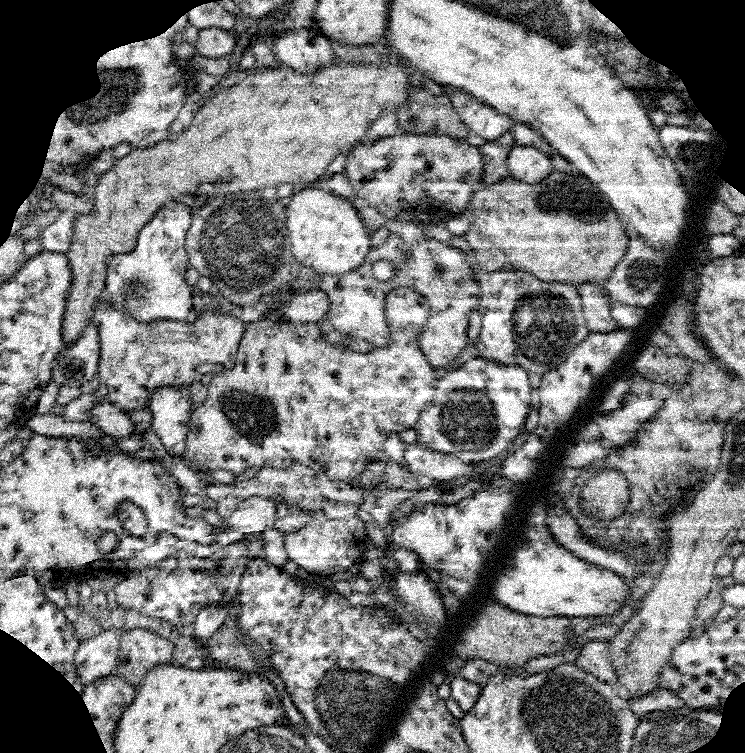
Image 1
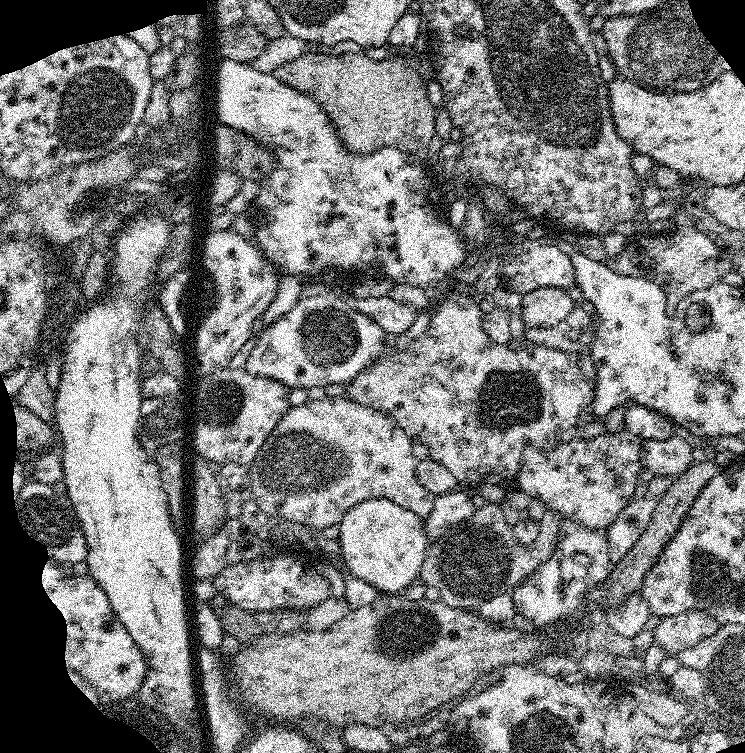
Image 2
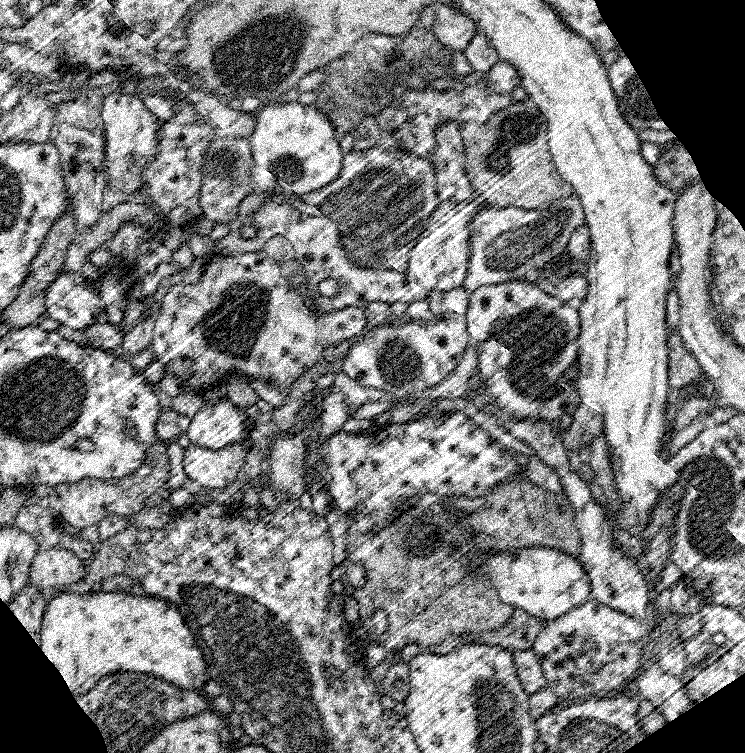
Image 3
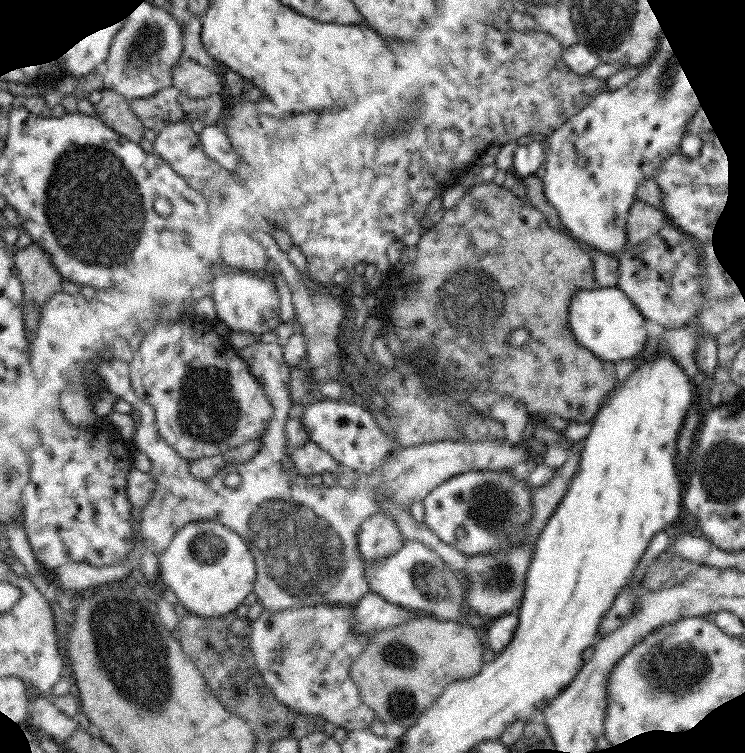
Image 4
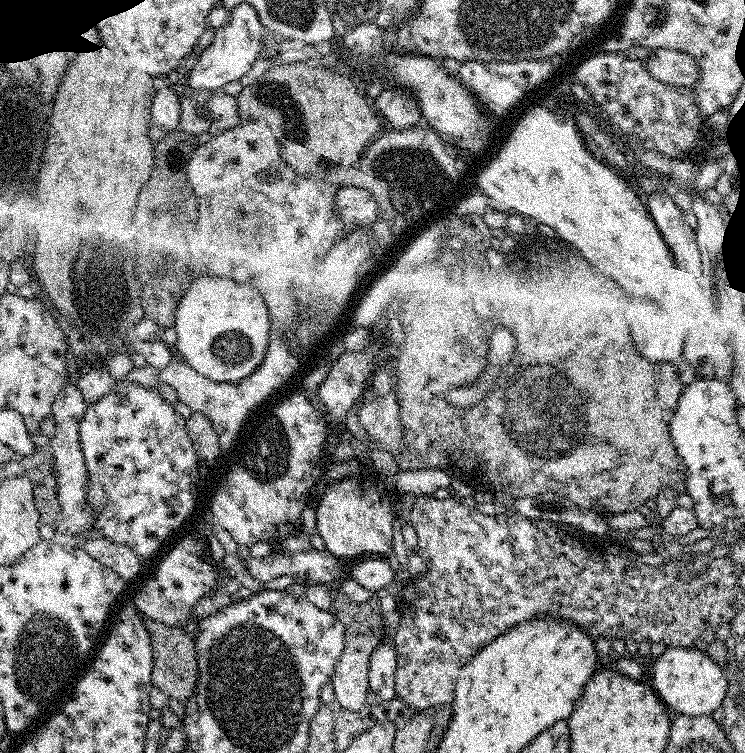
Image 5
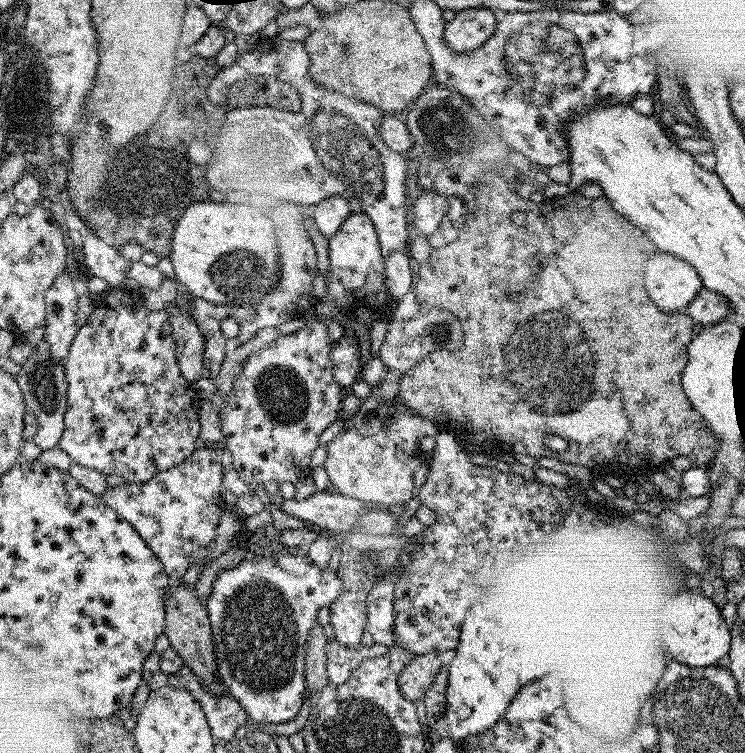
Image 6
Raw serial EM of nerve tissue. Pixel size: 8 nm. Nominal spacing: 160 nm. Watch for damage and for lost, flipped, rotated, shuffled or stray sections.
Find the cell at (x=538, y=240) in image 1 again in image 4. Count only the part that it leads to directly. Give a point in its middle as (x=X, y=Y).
(x=405, y=668)

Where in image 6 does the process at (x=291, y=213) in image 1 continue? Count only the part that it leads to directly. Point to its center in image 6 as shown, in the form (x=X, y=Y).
(x=226, y=253)

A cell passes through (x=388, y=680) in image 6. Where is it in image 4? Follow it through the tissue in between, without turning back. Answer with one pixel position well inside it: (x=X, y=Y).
(x=144, y=52)

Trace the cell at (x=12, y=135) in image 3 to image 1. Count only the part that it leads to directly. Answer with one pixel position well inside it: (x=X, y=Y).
(x=5, y=259)

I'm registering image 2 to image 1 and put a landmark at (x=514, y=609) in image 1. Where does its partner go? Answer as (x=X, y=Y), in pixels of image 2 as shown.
(x=328, y=100)

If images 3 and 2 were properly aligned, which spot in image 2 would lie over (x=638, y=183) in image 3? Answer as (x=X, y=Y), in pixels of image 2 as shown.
(x=74, y=436)

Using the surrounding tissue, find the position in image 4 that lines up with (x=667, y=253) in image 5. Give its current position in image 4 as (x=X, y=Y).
(x=692, y=349)

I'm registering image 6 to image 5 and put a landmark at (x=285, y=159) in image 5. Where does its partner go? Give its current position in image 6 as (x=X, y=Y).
(x=301, y=87)

